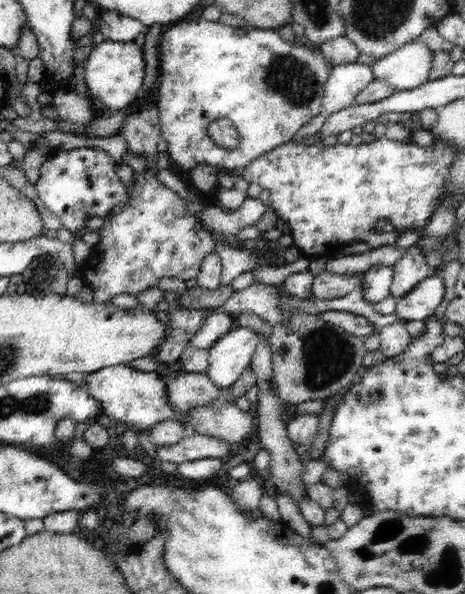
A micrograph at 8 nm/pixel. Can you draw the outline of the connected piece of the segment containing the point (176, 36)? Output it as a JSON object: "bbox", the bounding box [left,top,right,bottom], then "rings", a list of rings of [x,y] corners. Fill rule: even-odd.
{"bbox":[153,17,331,173],"rings":[[[200,17],[168,25],[160,39],[159,54],[160,82],[153,98],[159,109],[162,137],[168,145],[166,154],[170,163],[188,172],[200,163],[207,163],[231,173],[289,143],[305,123],[320,113],[324,87],[331,71],[324,54],[311,47],[290,44],[276,30],[228,27]],[[224,118],[234,124],[240,136],[236,149],[219,147],[208,136],[208,125]]]}

